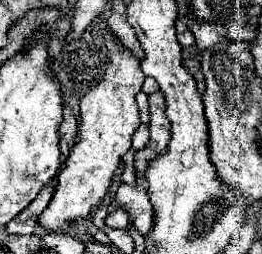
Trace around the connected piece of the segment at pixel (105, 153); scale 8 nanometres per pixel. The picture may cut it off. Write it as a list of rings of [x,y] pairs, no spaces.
[[[108,30],[102,34],[102,38],[110,54],[106,76],[80,100],[82,124],[78,142],[74,144],[64,168],[56,176],[56,190],[50,204],[38,218],[46,232],[66,232],[72,220],[88,216],[104,200],[122,156],[130,150],[132,134],[140,126],[136,94],[142,88],[144,74],[138,66],[138,58]]]

